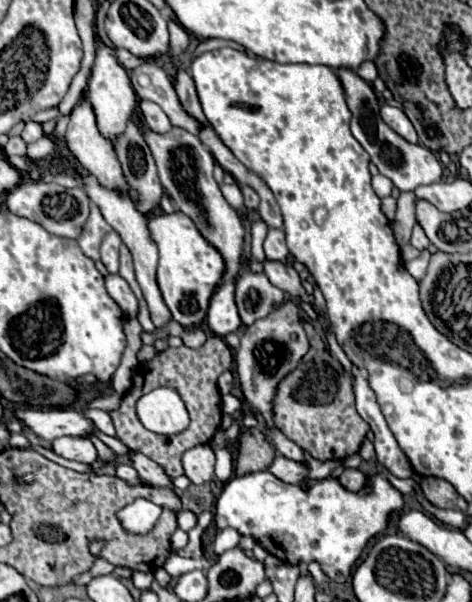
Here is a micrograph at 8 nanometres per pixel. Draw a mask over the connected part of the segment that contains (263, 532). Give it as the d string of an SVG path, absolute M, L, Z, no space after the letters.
M268 471L248 473L242 477L234 477L226 483L222 495L216 501L214 525L216 525L216 529L234 527L242 535L254 535L262 547L266 547L274 557L278 557L286 563L318 561L322 565L324 573L332 581L342 583L350 575L350 569L356 563L356 559L360 557L366 543L374 535L378 535L386 529L390 513L402 509L402 495L394 487L390 487L390 483L384 477L374 475L374 477L370 477L370 481L374 483L374 493L366 495L366 489L362 489L360 493L344 491L342 485L338 483L338 479L324 479L322 483L316 483L316 485L304 489L304 485L288 485L288 483L276 479Z

